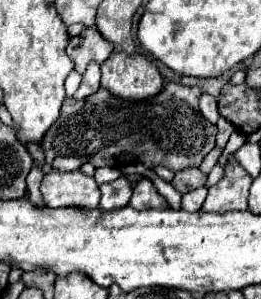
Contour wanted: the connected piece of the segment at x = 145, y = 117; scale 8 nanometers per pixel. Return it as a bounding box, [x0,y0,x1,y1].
[42,83,216,171]

